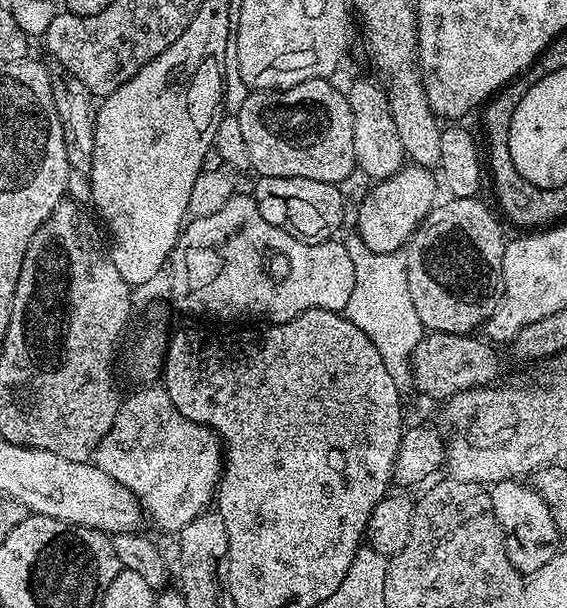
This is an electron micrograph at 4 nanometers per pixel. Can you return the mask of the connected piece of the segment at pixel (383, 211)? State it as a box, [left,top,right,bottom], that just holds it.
[355,163,438,253]

